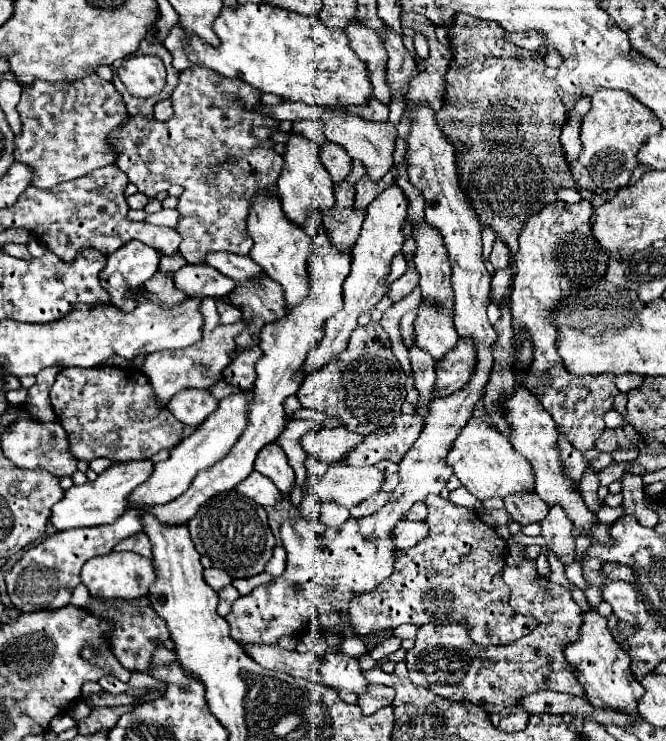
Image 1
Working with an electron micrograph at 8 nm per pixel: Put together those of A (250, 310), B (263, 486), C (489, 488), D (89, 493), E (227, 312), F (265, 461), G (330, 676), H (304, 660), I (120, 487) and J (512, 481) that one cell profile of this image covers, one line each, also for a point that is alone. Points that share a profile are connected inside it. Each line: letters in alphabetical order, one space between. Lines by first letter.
A
B
C J
D I
E
F
G
H

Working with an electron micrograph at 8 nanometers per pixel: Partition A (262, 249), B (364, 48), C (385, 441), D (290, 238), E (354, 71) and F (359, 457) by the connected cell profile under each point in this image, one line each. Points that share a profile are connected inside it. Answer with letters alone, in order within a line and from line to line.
A D
B
C F
E

